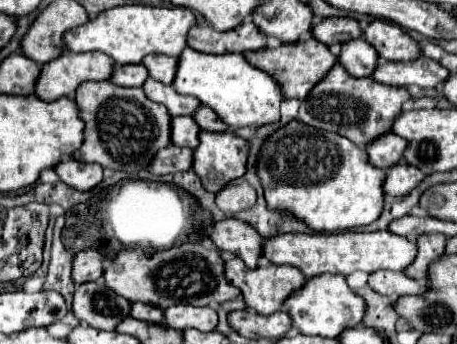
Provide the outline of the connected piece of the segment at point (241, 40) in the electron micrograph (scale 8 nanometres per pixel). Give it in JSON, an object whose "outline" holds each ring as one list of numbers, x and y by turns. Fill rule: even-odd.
{"outline":[[250,20,228,32,216,32,210,26,196,24,190,28,188,46,206,54,226,54,226,52,240,54,246,50,264,48,264,38]]}

